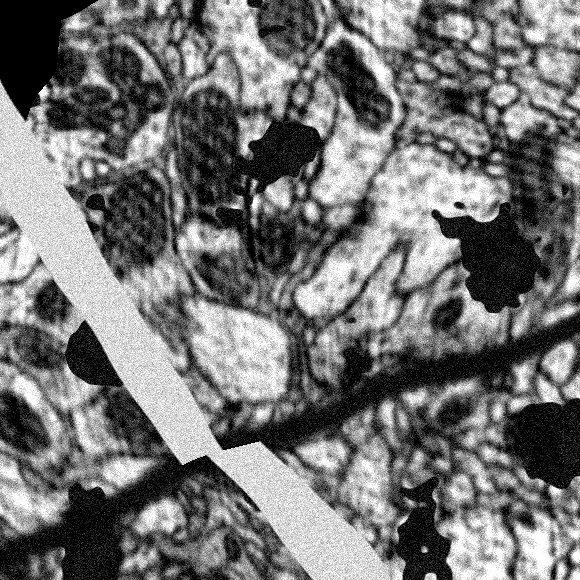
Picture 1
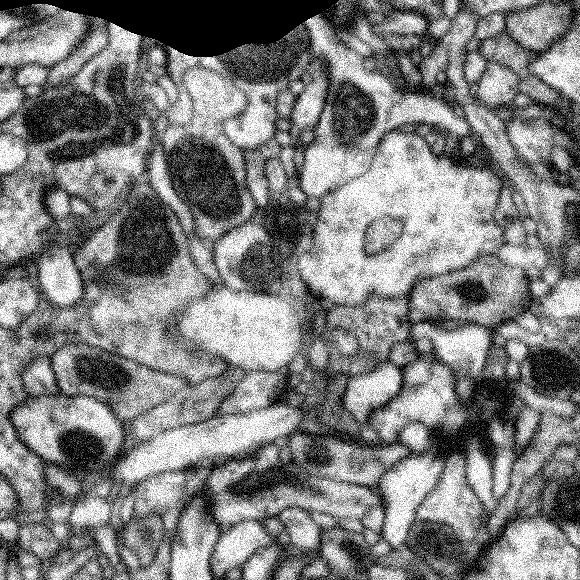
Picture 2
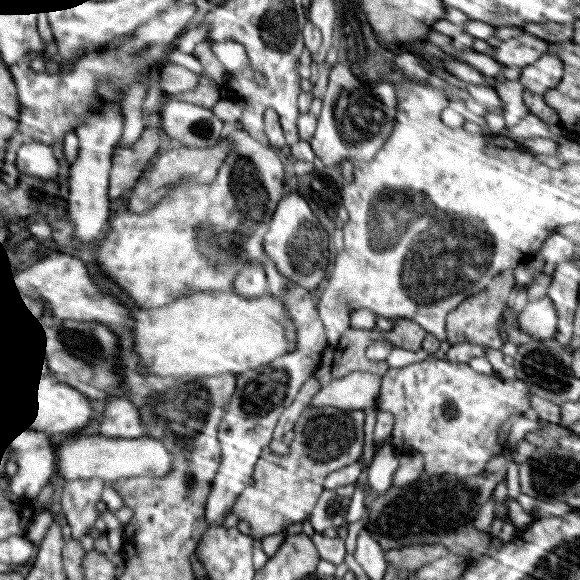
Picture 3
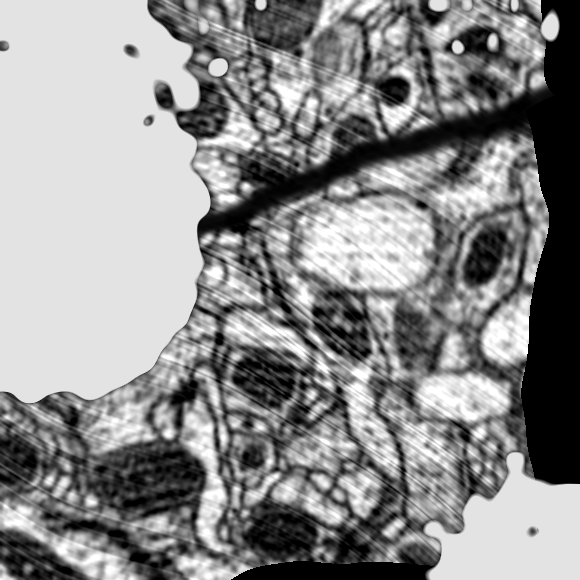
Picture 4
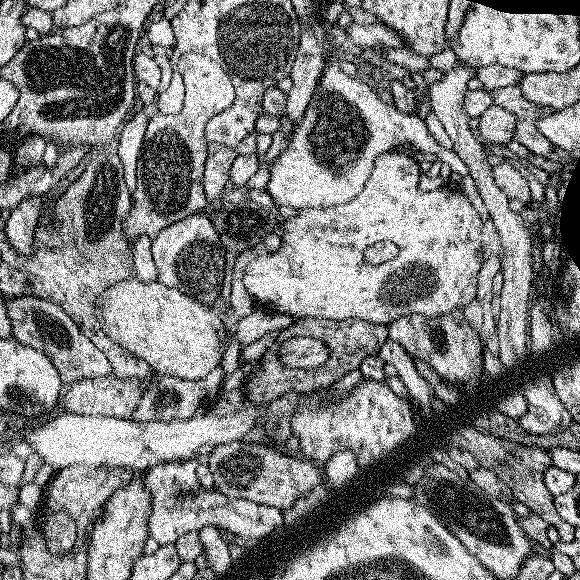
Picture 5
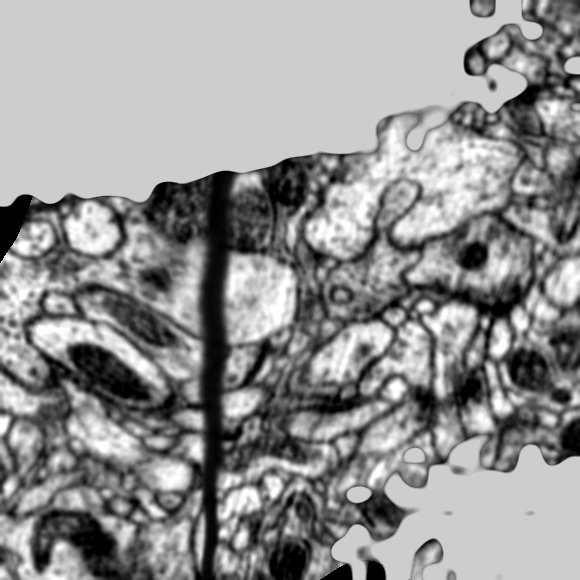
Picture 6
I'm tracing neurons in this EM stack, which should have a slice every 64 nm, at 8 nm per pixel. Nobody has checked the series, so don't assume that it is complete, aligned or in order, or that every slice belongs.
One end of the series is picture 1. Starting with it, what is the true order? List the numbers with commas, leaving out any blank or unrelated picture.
1, 6, 2, 5, 4, 3

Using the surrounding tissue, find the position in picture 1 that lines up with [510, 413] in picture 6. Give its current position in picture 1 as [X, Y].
[451, 400]

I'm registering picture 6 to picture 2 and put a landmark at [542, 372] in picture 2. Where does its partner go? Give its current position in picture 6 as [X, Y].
[520, 373]

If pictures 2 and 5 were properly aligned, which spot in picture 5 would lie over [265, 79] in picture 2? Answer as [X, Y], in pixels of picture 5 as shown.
[256, 76]

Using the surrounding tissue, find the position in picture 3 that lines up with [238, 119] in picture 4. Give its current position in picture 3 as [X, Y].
[326, 126]

